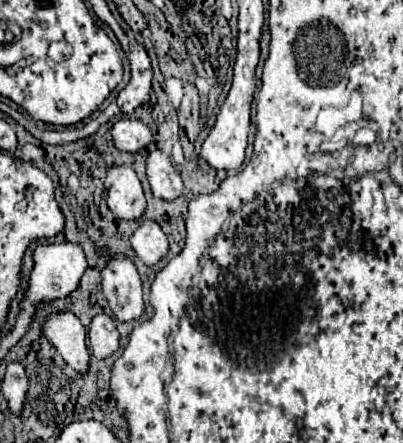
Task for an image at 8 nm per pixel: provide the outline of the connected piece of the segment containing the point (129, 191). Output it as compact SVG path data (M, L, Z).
M112 167L104 183L106 203L118 219L138 221L146 209L142 183L132 167Z

